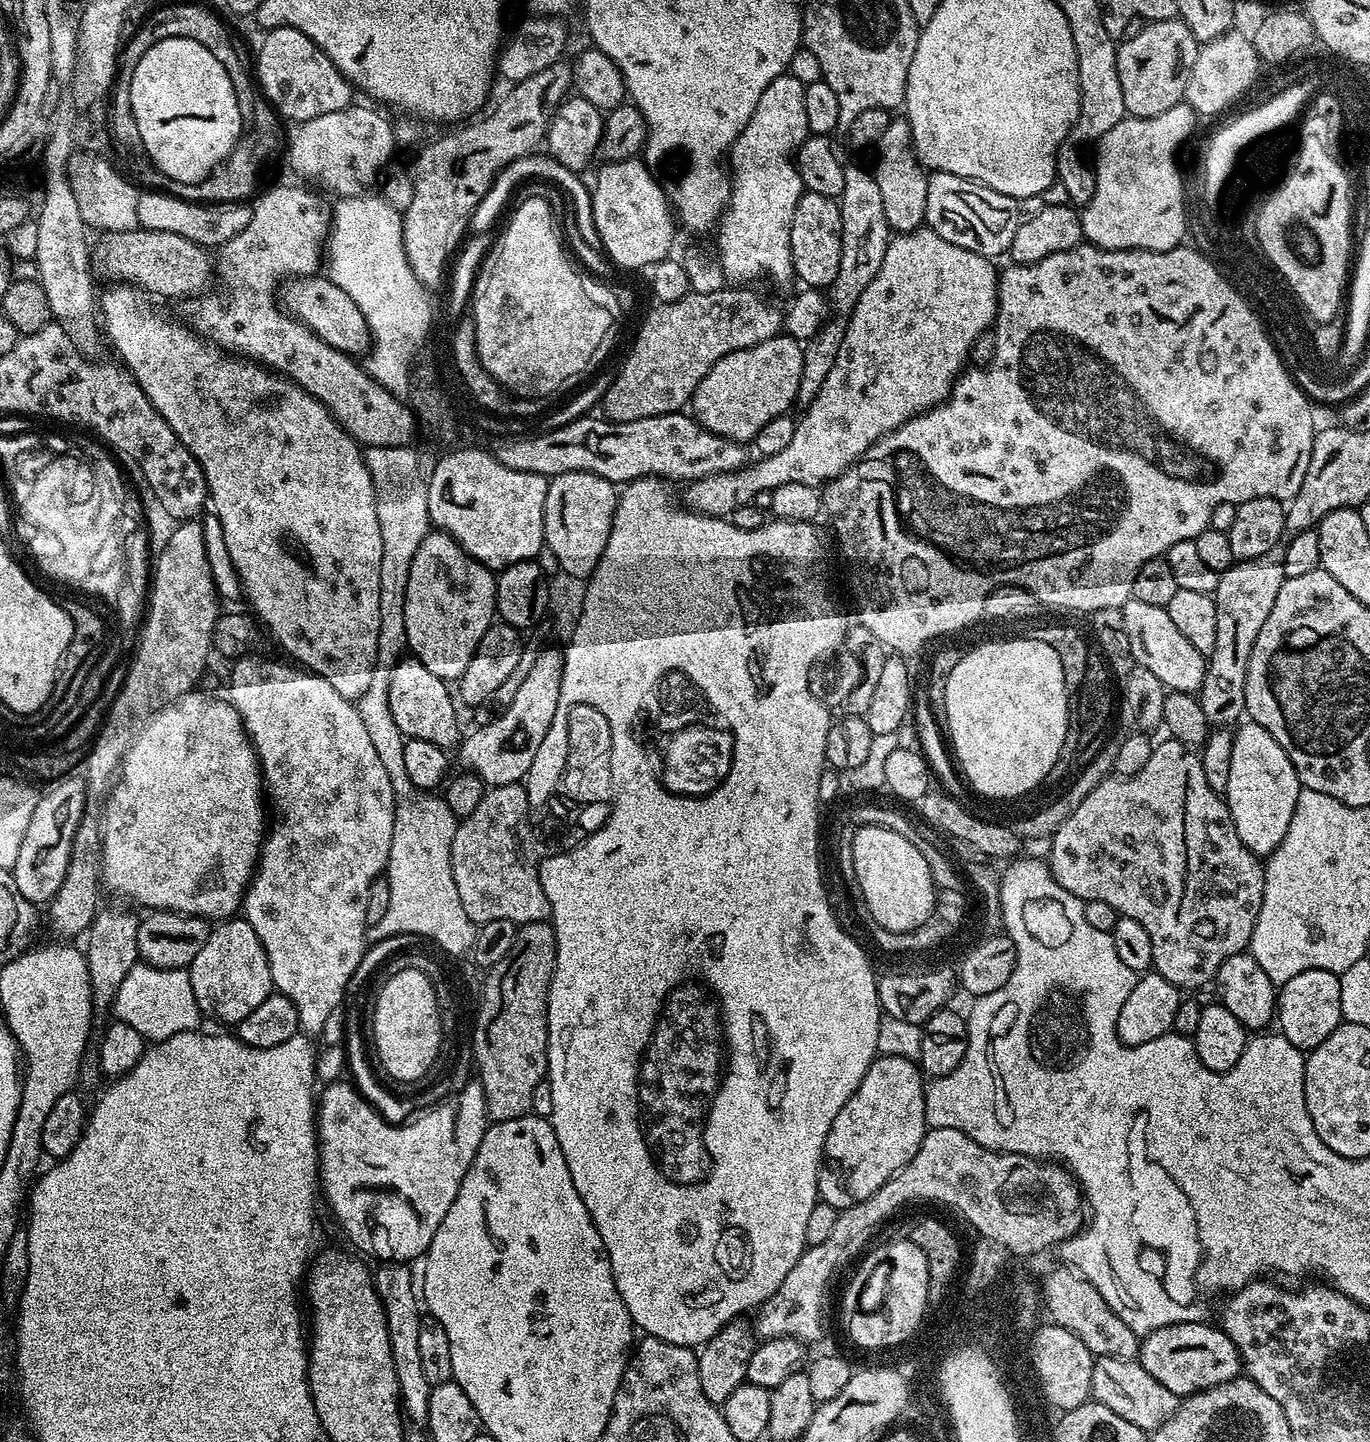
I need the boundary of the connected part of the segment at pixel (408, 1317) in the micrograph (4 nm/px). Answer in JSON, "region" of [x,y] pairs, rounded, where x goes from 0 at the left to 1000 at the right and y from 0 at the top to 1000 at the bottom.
{"region":[[[280,875],[277,877],[277,880],[274,880],[272,891],[274,893],[276,900],[279,903],[279,908],[282,911],[282,922],[285,928],[285,933],[286,934],[286,944],[288,945],[288,950],[291,956],[291,961],[292,962],[292,969],[293,972],[294,979],[296,980],[297,984],[301,985],[301,988],[307,989],[312,985],[312,976],[314,975],[314,967],[317,960],[311,956],[311,953],[308,951],[308,941],[305,937],[305,925],[308,920],[308,915],[307,915],[307,910],[308,913],[308,902],[305,898],[305,890],[301,888],[301,882],[297,876],[295,875]]]}

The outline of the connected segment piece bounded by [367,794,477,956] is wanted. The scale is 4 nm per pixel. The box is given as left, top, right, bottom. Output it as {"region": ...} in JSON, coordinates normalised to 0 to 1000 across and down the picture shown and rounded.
{"region":[[[301,551],[299,555],[293,554],[289,558],[288,581],[285,584],[285,595],[282,603],[282,611],[285,617],[285,626],[281,636],[269,644],[268,651],[280,652],[282,649],[292,649],[299,646],[301,649],[310,649],[316,652],[324,660],[336,663],[344,658],[347,650],[348,641],[337,631],[334,623],[334,614],[331,614],[330,605],[330,585],[333,578],[334,567],[328,562],[327,557],[318,551]]]}

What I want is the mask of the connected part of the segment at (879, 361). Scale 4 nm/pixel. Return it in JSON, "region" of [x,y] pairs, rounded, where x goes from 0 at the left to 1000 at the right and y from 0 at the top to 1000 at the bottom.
{"region":[[[672,157],[668,158],[666,161],[654,162],[648,167],[648,173],[646,178],[644,179],[643,186],[641,187],[638,193],[634,196],[620,220],[618,227],[616,228],[616,234],[614,234],[613,241],[609,242],[609,247],[610,250],[604,255],[604,259],[601,261],[601,264],[599,266],[599,273],[593,277],[593,281],[587,286],[587,289],[581,291],[581,298],[580,304],[577,304],[577,309],[574,312],[570,312],[569,315],[564,315],[559,317],[552,318],[553,320],[544,322],[538,327],[525,327],[523,329],[514,330],[511,333],[504,334],[501,341],[501,347],[507,355],[513,355],[517,358],[524,358],[526,359],[533,358],[536,353],[539,350],[550,349],[552,344],[557,340],[565,340],[569,336],[574,336],[577,334],[585,334],[592,338],[599,338],[608,333],[619,325],[626,321],[627,316],[631,316],[639,309],[642,303],[646,302],[647,300],[651,300],[655,295],[658,295],[666,289],[672,288],[672,286],[677,286],[678,283],[682,283],[685,280],[688,280],[690,277],[695,274],[695,267],[698,266],[702,256],[707,252],[707,243],[712,239],[712,235],[718,230],[723,228],[727,224],[727,218],[728,216],[728,186],[726,186],[725,181],[720,178],[716,178],[714,175],[709,175],[702,171],[696,171],[696,168],[691,168],[691,165],[685,164],[682,159]]]}

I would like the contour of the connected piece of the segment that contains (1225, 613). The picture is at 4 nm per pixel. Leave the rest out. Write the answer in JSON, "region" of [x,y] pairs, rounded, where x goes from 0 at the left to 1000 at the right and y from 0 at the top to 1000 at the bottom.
{"region":[[[938,377],[931,377],[918,387],[902,389],[891,397],[889,406],[885,413],[888,424],[888,445],[884,454],[881,456],[880,469],[874,481],[878,494],[884,503],[900,503],[909,494],[909,469],[912,464],[912,455],[937,406],[939,380]]]}

